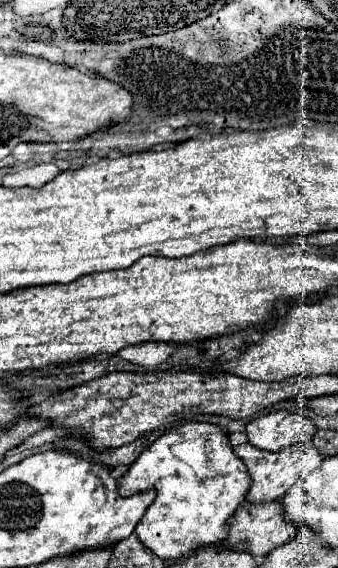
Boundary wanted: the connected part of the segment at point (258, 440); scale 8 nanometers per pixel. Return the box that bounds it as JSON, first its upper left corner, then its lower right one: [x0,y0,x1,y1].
[245,409,317,451]

